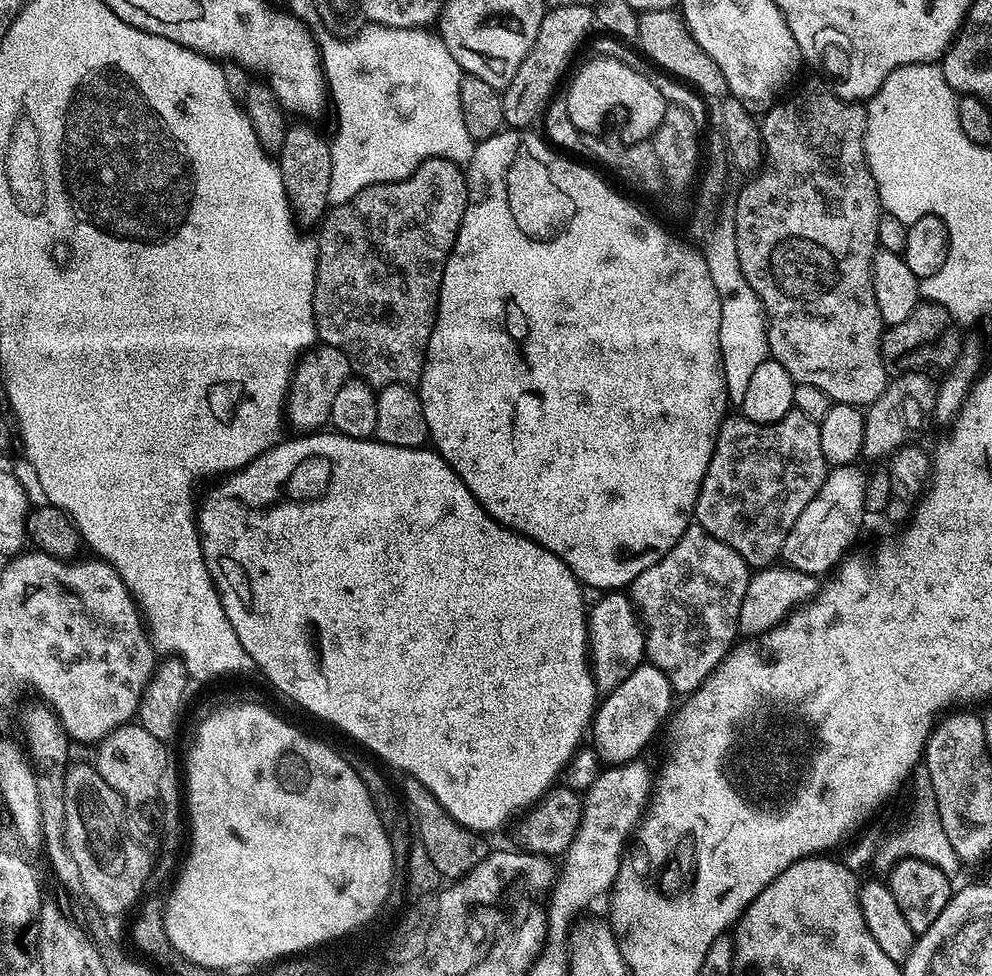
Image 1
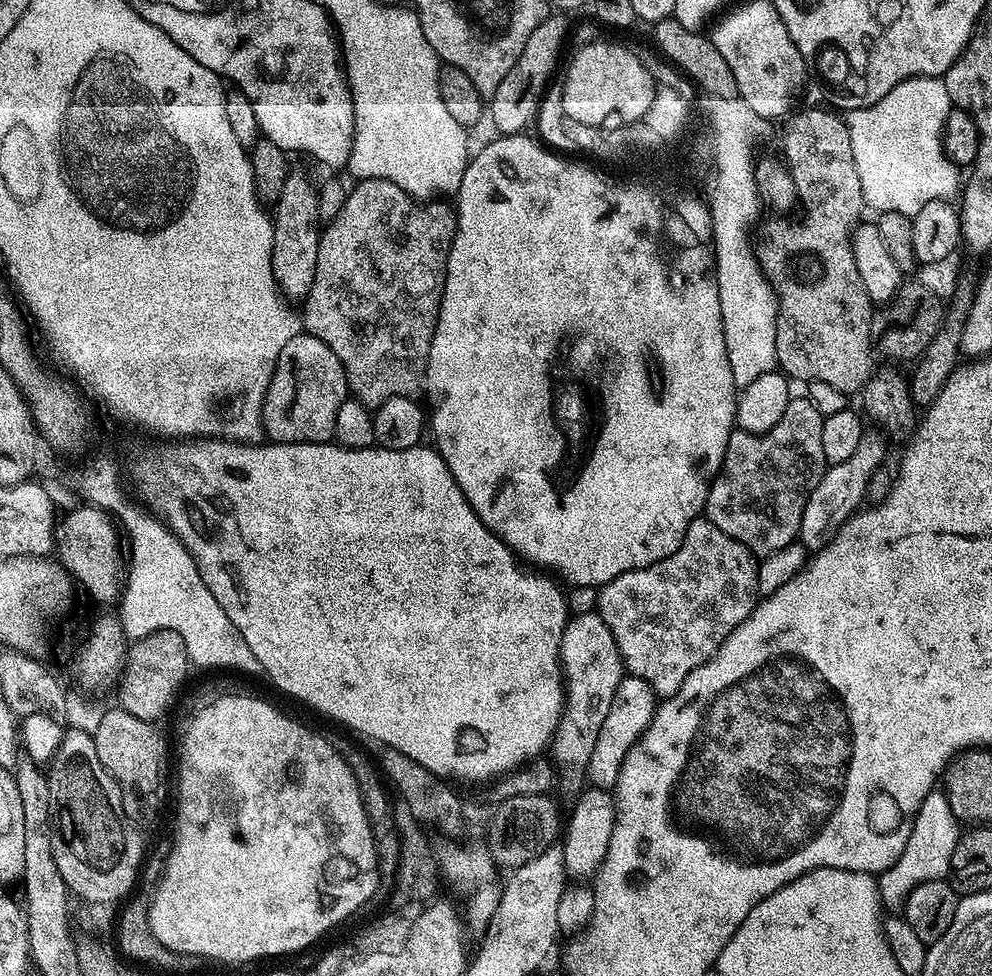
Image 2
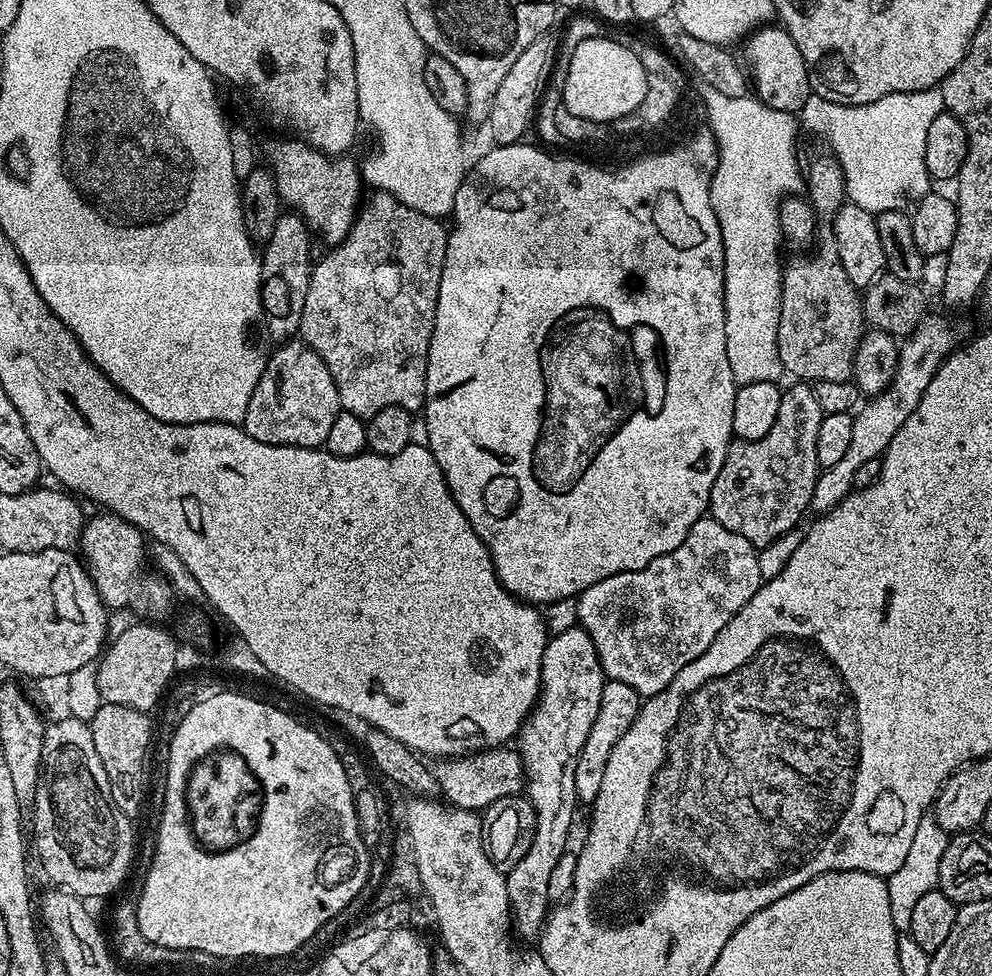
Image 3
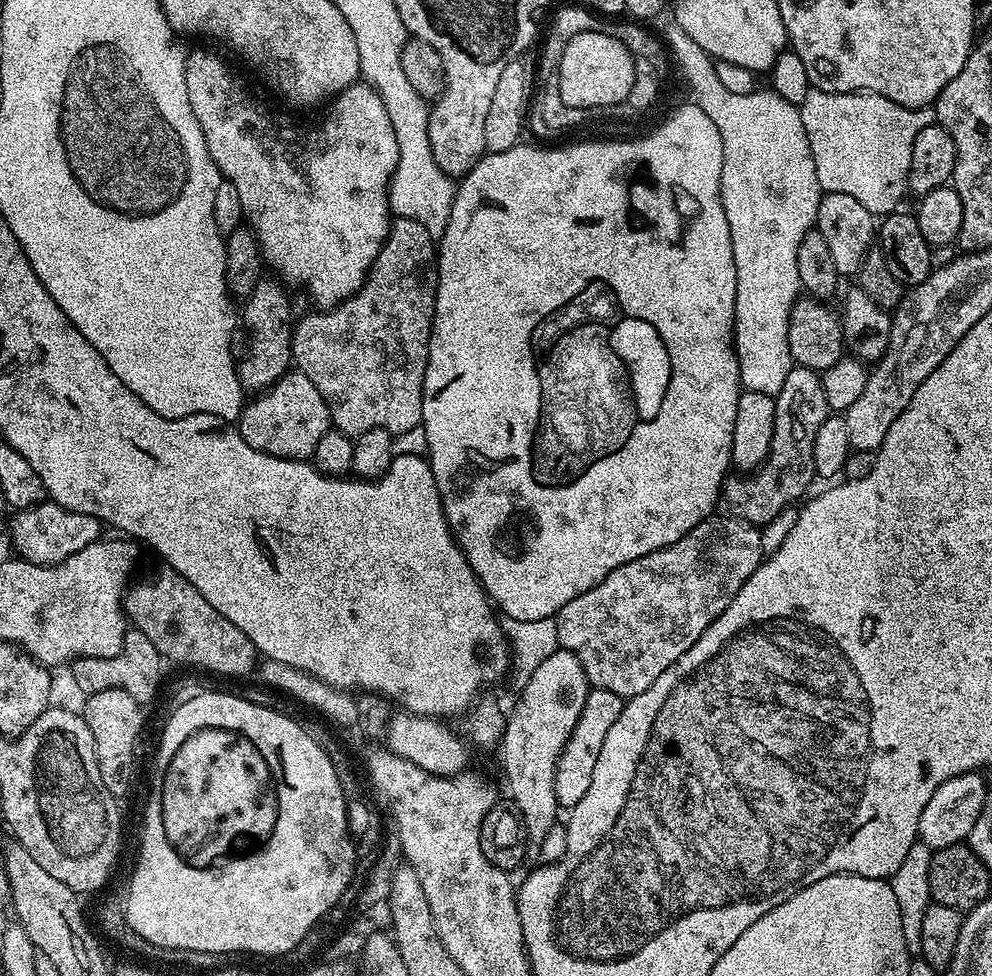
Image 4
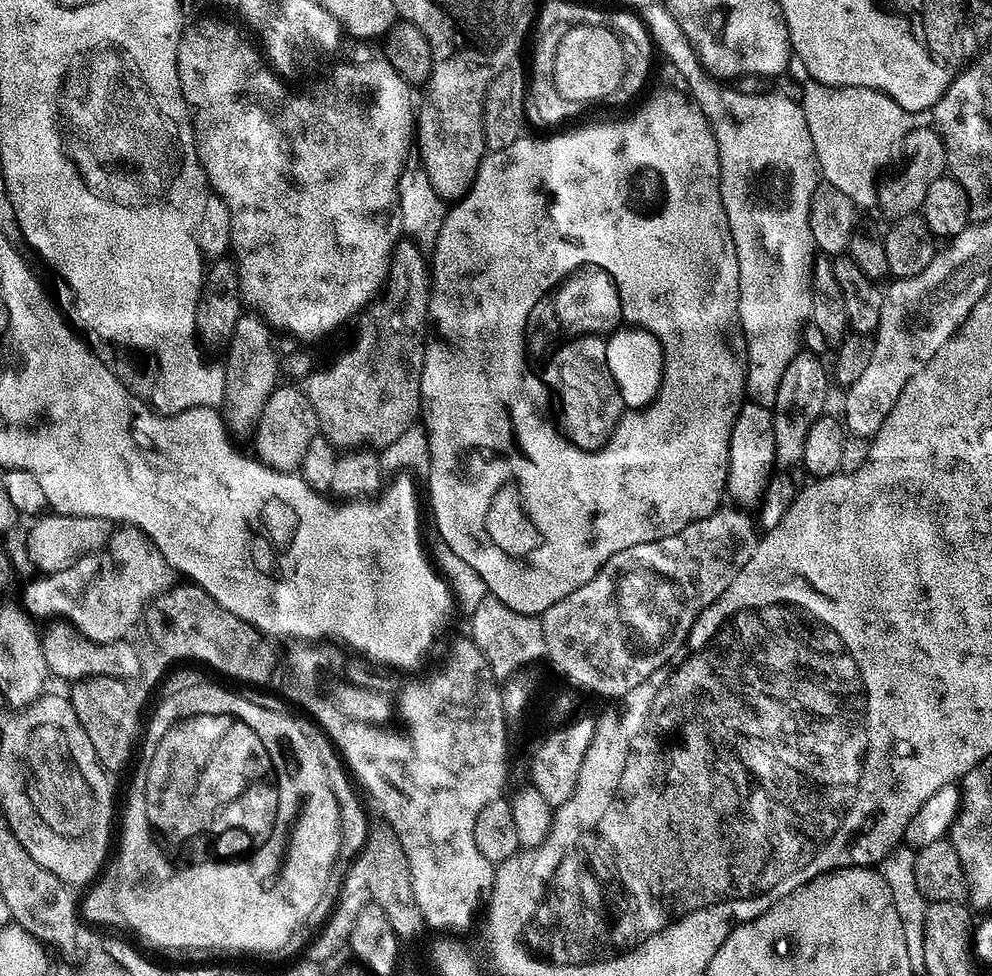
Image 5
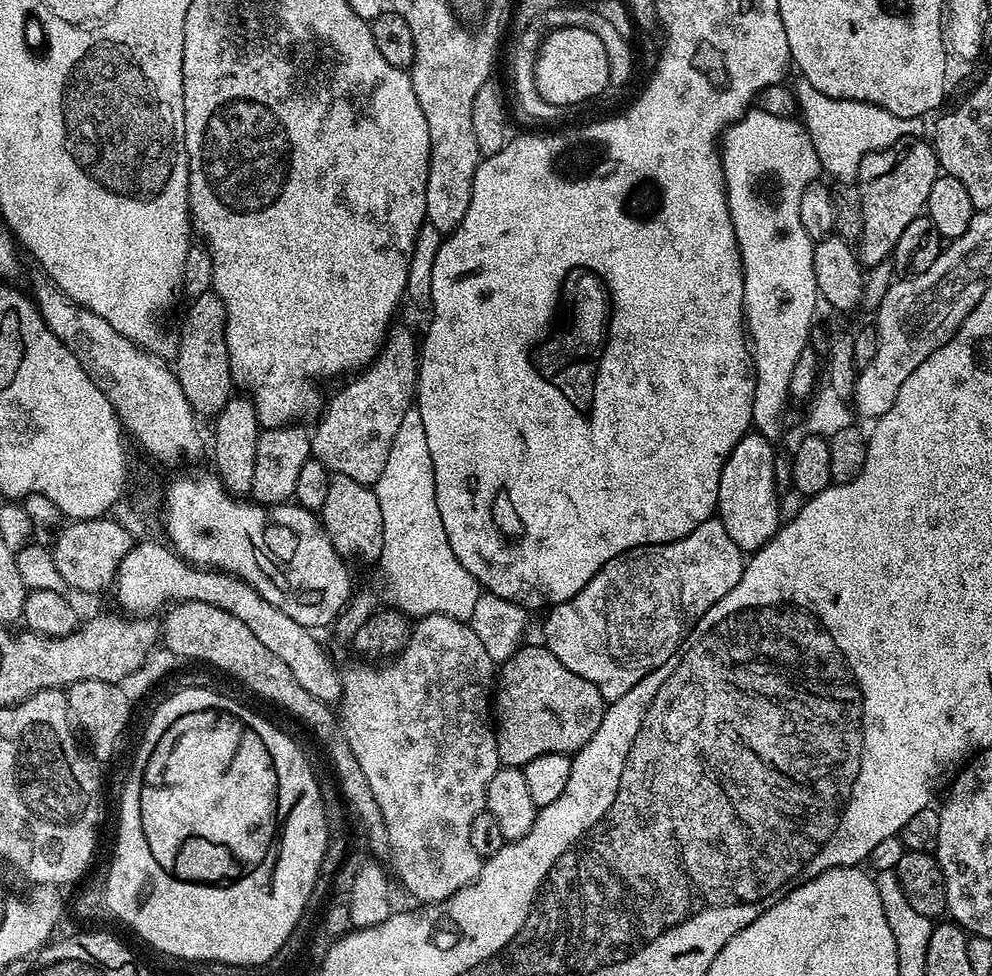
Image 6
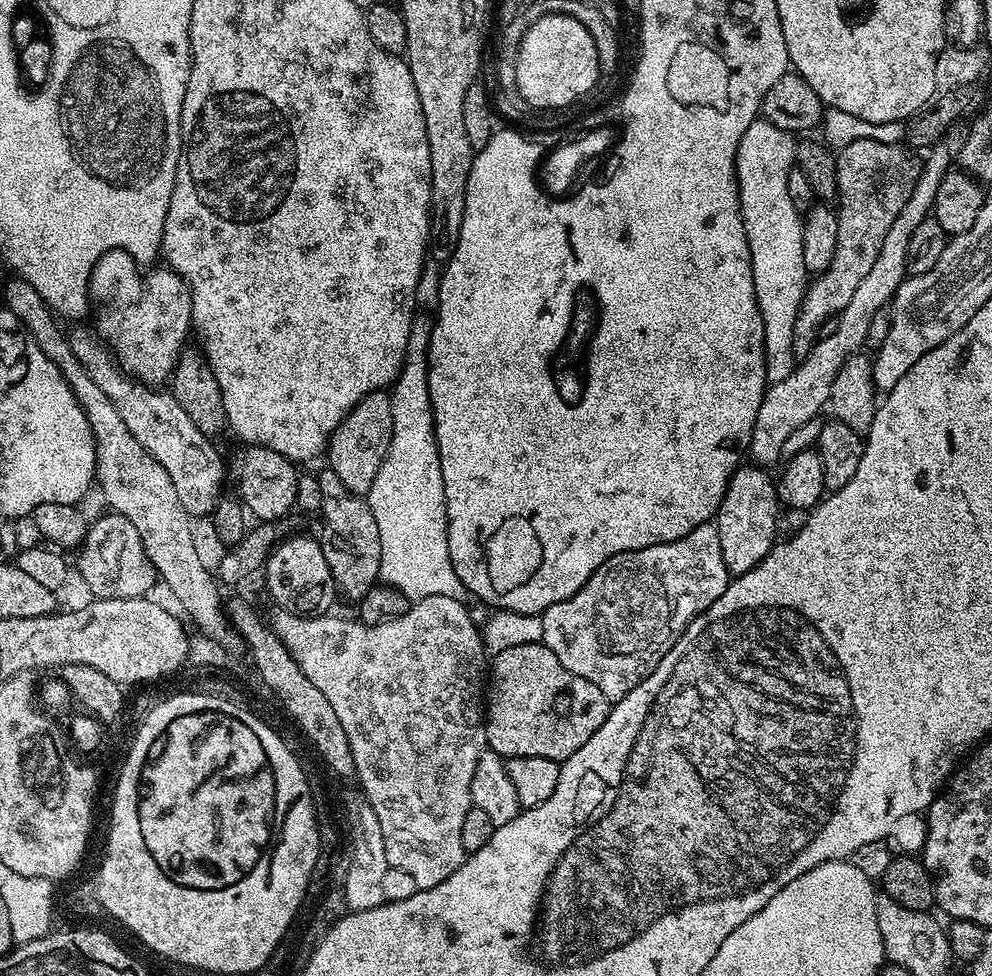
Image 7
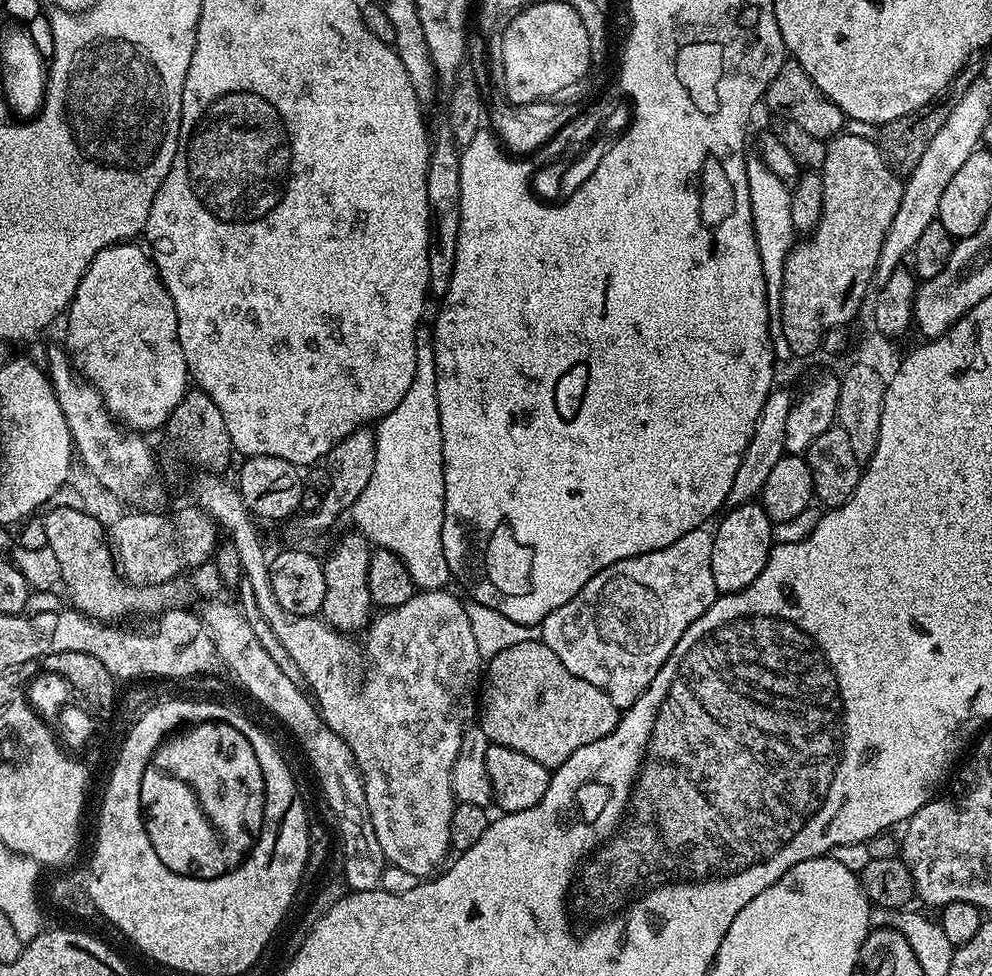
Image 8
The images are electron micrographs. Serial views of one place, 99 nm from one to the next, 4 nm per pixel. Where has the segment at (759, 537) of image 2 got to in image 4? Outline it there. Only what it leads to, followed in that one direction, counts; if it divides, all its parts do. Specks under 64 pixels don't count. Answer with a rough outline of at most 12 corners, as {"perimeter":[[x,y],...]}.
{"perimeter":[[793,366],[774,438],[751,474],[725,479],[735,519],[768,524],[814,481],[830,415],[821,373]]}

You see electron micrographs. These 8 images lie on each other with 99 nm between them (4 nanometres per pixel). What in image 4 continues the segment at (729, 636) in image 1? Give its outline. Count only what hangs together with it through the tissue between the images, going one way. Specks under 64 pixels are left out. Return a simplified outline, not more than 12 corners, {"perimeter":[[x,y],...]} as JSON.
{"perimeter":[[728,514],[556,613],[622,698],[702,638],[762,559]]}

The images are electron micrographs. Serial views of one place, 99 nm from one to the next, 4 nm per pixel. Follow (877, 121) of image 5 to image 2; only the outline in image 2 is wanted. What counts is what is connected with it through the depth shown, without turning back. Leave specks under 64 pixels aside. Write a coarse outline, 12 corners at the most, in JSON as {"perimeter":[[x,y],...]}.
{"perimeter":[[911,76],[847,113],[864,202],[951,201],[943,79]]}

